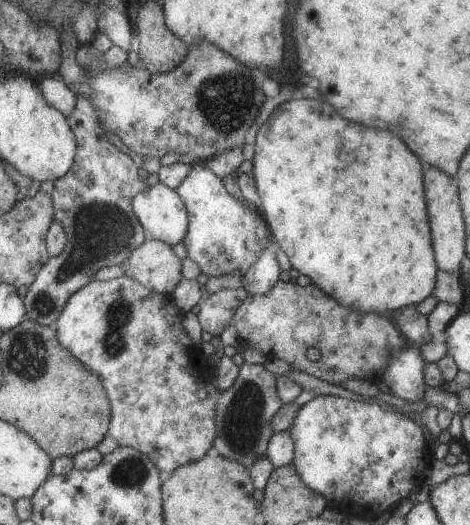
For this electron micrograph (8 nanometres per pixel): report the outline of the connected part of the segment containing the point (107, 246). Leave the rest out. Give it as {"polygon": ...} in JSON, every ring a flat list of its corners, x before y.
{"polygon":[[77,95,74,111,66,120,77,142,76,160,62,178,54,180,54,191,50,195,54,206,53,222,64,228,66,246,60,256,49,258,23,298,26,315,46,327,55,327,68,298,93,282,100,269,124,265,132,252,148,239,132,208,132,198,147,185,140,180,134,160,118,150,102,130,88,95]]}

